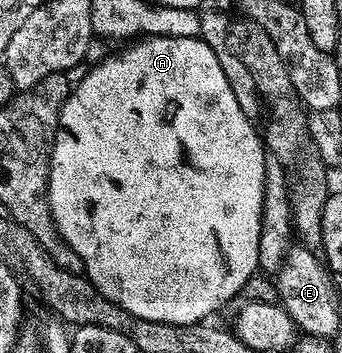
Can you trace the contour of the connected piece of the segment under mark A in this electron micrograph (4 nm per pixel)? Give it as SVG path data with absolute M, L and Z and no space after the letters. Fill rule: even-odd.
M148 36L140 39L138 42L132 43L130 46L124 47L120 56L111 56L108 60L100 62L96 68L91 68L77 83L72 87L71 93L67 101L63 103L63 109L59 115L59 129L55 135L55 145L51 151L51 169L49 170L49 206L51 213L55 219L55 225L59 233L65 238L65 242L73 250L77 250L77 254L83 260L83 272L87 279L92 280L97 286L97 290L101 290L101 294L105 294L105 298L109 298L113 302L117 302L125 310L129 310L129 314L137 314L137 318L149 318L153 322L173 322L174 324L197 324L206 321L222 304L230 302L234 296L238 297L243 291L245 282L249 282L251 276L256 275L260 271L259 266L259 239L261 238L261 218L263 217L263 195L265 194L265 158L269 155L264 137L259 136L257 129L251 125L249 117L243 113L243 108L239 105L239 96L235 93L235 88L231 85L231 80L227 77L227 72L223 69L223 64L219 61L219 56L203 41L199 36L190 36L189 38L173 38L172 36Z

